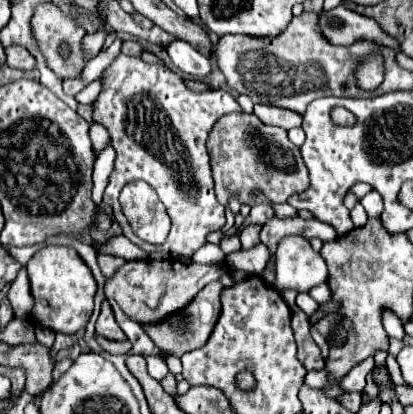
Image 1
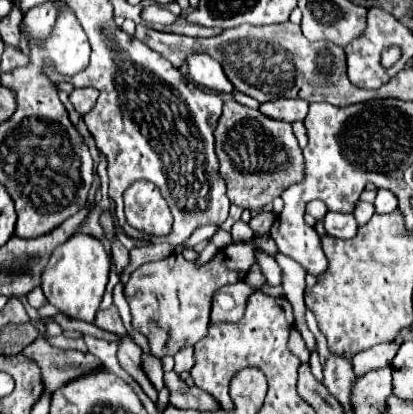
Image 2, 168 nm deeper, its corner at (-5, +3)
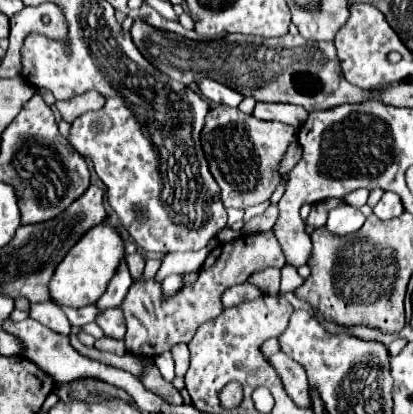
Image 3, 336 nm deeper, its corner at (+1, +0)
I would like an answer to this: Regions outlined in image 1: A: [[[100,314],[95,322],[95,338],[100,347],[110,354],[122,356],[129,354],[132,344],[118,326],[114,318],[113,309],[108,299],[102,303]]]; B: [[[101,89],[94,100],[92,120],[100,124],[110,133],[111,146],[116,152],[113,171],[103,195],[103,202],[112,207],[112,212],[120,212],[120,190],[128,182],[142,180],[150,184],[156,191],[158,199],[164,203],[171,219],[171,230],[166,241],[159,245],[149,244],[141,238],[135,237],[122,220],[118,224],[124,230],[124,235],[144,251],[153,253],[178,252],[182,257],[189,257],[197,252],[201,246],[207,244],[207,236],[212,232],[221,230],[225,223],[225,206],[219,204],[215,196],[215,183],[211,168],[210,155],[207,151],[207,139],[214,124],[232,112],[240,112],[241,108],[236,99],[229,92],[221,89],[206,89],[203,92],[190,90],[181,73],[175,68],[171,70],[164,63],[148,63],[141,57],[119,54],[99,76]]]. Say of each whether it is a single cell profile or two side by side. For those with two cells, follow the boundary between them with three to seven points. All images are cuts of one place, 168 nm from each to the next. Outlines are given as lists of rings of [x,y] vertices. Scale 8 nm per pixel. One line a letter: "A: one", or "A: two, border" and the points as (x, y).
A: two, border (95, 334), (97, 333), (111, 340), (126, 340)
B: one

